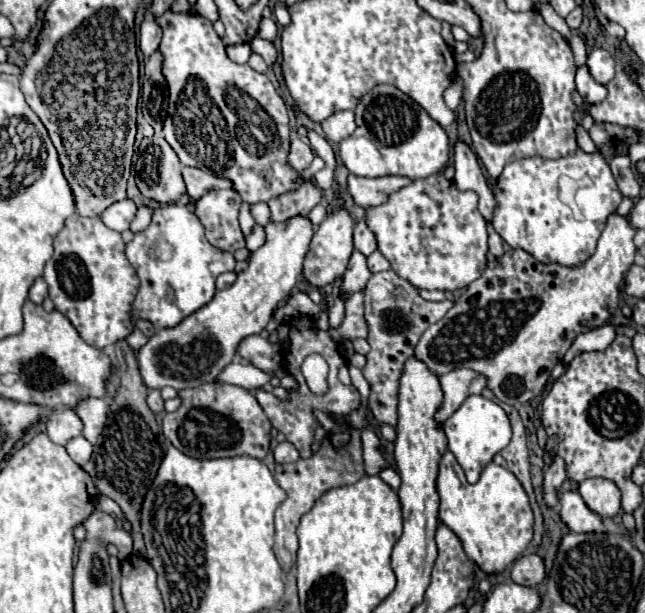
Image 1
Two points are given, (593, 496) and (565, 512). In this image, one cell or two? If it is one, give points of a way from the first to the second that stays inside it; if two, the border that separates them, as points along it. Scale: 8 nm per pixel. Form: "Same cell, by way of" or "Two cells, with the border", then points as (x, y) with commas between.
Two cells, with the border (577, 489), (584, 502), (608, 522)

